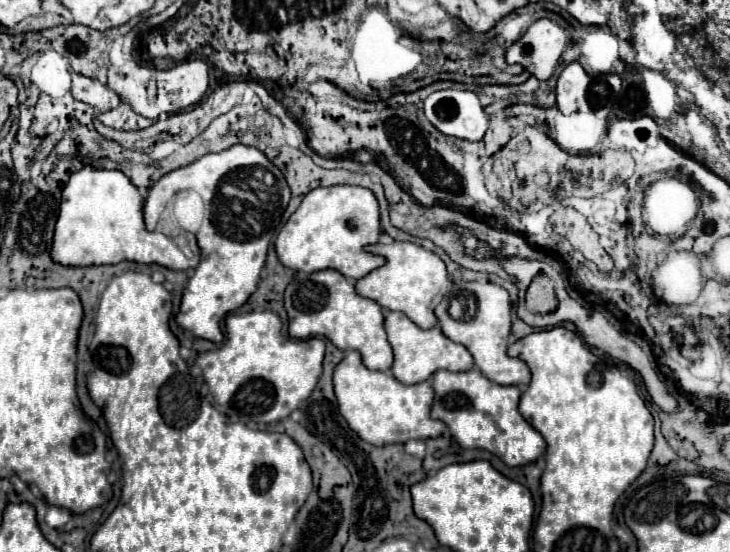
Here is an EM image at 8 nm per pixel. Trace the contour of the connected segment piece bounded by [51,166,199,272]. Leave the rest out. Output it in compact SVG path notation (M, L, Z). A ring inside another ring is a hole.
M85 166L71 174L63 188L59 218L55 222L51 248L53 262L71 268L117 264L123 260L161 264L177 272L195 268L199 264L199 248L193 236L187 236L187 248L181 248L165 234L147 232L141 208L143 196L119 170L95 170Z

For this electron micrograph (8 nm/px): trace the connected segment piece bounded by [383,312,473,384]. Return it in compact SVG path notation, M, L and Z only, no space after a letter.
M385 312L383 326L387 332L387 340L393 348L393 356L395 356L391 374L403 384L415 384L415 382L429 380L431 374L441 368L451 370L451 372L463 372L463 370L473 368L473 356L469 354L469 350L465 346L455 344L449 338L445 338L439 326L421 330L403 312Z

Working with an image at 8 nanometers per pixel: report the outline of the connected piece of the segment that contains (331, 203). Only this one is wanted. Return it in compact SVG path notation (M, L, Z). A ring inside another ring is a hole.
M335 185L327 188L315 188L311 190L299 204L299 208L291 214L287 224L281 228L277 240L275 240L275 250L277 258L283 266L291 270L303 270L303 272L317 272L317 270L339 270L345 278L349 280L359 280L367 276L371 270L379 268L385 260L381 256L373 256L363 252L365 244L375 244L381 234L381 224L379 224L379 204L377 198L373 196L371 190L363 186Z

